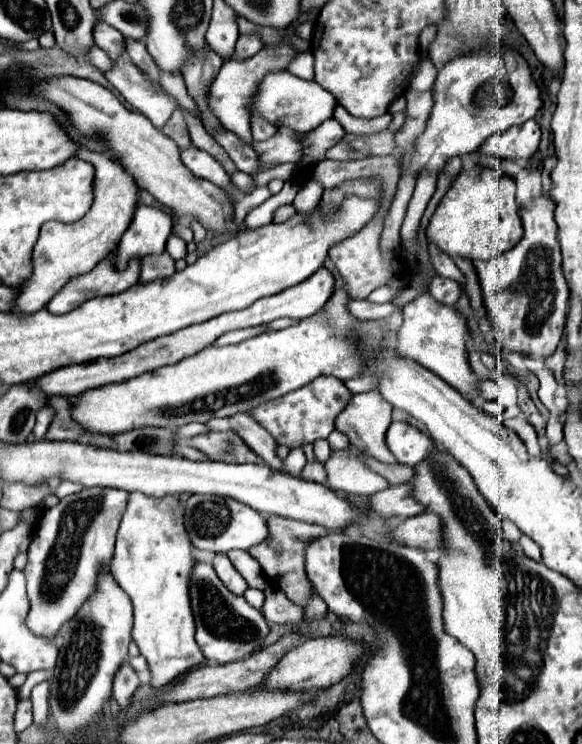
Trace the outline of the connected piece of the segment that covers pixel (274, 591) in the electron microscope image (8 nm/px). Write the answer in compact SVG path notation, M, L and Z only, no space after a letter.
M268 586L264 590L266 602L262 606L262 614L268 622L278 624L298 624L304 616L302 606L288 600L288 596L278 586Z

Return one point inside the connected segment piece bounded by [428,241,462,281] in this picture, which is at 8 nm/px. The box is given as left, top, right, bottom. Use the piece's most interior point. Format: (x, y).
(444, 266)

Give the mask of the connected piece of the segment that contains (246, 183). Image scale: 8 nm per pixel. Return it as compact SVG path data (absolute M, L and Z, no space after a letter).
M236 170L236 172L232 174L232 182L234 182L238 188L246 190L246 192L250 192L250 190L252 190L252 178L250 178L246 172Z

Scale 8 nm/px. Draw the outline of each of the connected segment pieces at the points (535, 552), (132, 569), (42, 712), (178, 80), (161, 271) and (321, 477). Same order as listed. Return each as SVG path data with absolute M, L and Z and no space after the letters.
M522 534L519 538L518 544L523 546L525 554L527 554L529 558L535 561L541 560L540 547L531 538Z
M132 492L120 520L110 570L118 586L132 600L132 640L148 662L152 674L150 686L154 690L162 690L180 674L204 662L204 654L194 640L196 630L188 598L188 574L194 562L194 548L188 542L188 534L184 534L184 512L178 496L148 498Z
M40 682L32 690L32 706L34 706L34 724L40 728L48 728L48 682Z
M161 71L161 87L175 98L182 110L188 110L200 118L200 110L192 96L188 94L184 79L181 74L171 74Z
M154 254L152 258L142 258L140 262L140 280L138 282L152 282L158 278L168 278L172 276L174 270L174 260L168 258L168 254Z
M308 462L302 470L302 478L306 480L314 480L314 482L320 482L320 484L326 484L326 474L324 474L324 466L320 462Z

